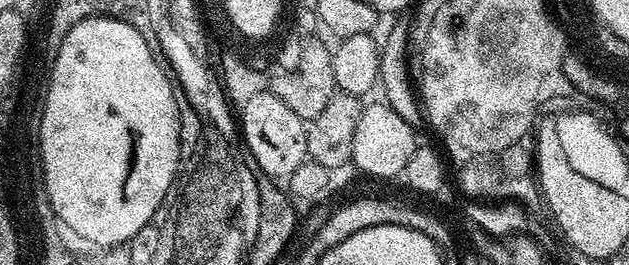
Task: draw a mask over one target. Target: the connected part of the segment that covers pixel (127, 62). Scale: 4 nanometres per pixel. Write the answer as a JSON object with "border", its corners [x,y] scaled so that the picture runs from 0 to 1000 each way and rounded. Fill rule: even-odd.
{"border":[[[137,68],[119,94],[105,136],[89,204],[87,230],[78,264],[73,385],[68,445],[64,453],[62,592],[67,596],[67,679],[75,706],[76,755],[81,758],[87,819],[107,849],[119,883],[127,883],[138,913],[157,936],[194,932],[207,917],[213,883],[221,883],[234,853],[240,811],[253,792],[259,758],[267,758],[273,728],[281,660],[288,642],[285,589],[285,457],[281,453],[281,392],[275,392],[275,332],[269,332],[269,302],[262,302],[262,272],[256,272],[253,223],[237,196],[237,166],[224,151],[224,121],[205,91],[184,68]]]}

